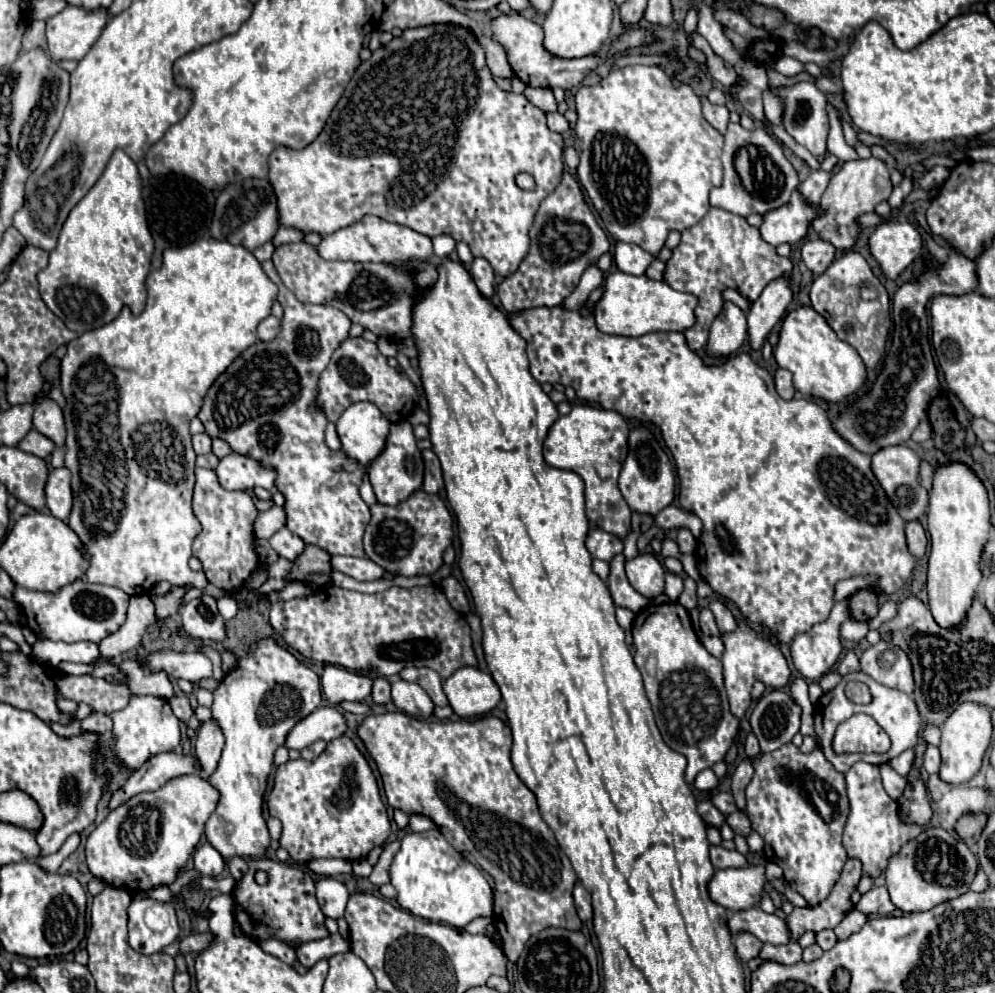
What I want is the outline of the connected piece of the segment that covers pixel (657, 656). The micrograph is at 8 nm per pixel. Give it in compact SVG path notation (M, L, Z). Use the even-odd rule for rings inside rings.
M671 601L661 605L651 603L635 615L633 645L635 645L635 665L643 675L647 699L653 707L653 715L661 731L661 737L673 751L687 757L685 781L693 785L697 773L701 773L707 767L713 767L717 761L723 761L739 727L737 717L731 715L729 711L729 703L723 687L721 661L715 659L711 653L707 653L707 649L701 645L699 637L693 631L689 611L683 609L679 603L671 603Z

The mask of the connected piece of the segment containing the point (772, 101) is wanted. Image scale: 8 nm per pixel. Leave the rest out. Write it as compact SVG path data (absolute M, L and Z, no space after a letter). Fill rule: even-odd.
M767 89L767 91L763 93L763 103L765 103L765 117L767 117L767 121L779 125L779 123L781 123L781 115L783 115L781 101Z

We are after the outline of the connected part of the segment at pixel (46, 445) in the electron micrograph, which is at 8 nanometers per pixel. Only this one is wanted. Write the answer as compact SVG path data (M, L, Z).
M31 429L29 433L27 433L27 437L23 437L23 441L17 445L21 451L25 451L25 453L31 453L31 455L37 455L37 457L41 457L41 459L45 459L47 455L51 455L51 451L53 451L53 443L45 437L45 435L41 435L39 431L35 431L35 429Z

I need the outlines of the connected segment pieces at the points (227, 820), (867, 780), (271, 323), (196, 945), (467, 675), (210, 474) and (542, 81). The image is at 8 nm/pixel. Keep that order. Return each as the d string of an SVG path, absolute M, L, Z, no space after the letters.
M267 637L267 639L255 641L247 657L237 659L235 669L221 679L219 687L213 691L213 697L215 701L211 705L211 713L213 713L211 719L223 731L225 747L223 747L223 755L219 759L215 773L209 777L209 783L219 791L219 801L217 801L215 811L205 823L205 835L207 835L207 841L225 859L235 857L235 855L259 859L263 857L271 841L261 807L263 807L263 795L267 789L267 777L273 767L273 753L279 745L285 743L285 737L291 731L291 727L321 705L319 675L311 667L303 665L289 649L281 647L273 637Z
M859 761L845 773L845 781L847 781L847 797L851 803L851 811L845 823L843 847L847 849L849 857L861 859L865 873L879 877L887 867L887 859L893 853L897 853L903 843L917 837L923 829L917 825L905 825L899 821L897 801L893 801L885 793L877 765Z
M269 315L267 319L263 319L257 327L257 337L259 341L271 341L277 333L279 333L279 327L281 327L281 321L273 315Z
M197 933L197 935L189 935L189 937L181 939L179 941L179 949L181 949L183 955L201 953L209 943L211 943L211 935L209 933Z
M475 667L457 669L443 681L443 691L459 717L479 717L491 711L501 699L493 677Z
M195 469L197 483L193 493L193 513L201 523L201 533L193 541L193 555L201 561L207 581L227 595L241 591L245 581L259 569L261 559L255 551L253 523L259 515L249 491L227 491L219 485L213 469Z
M519 13L495 17L489 25L489 31L491 31L491 39L495 43L503 45L503 49L507 53L507 61L509 61L511 69L515 71L515 75L529 87L571 89L571 87L579 85L583 81L583 77L603 61L603 57L599 57L599 55L581 57L581 59L559 59L559 57L549 55L543 47L543 29L537 23L521 17Z

